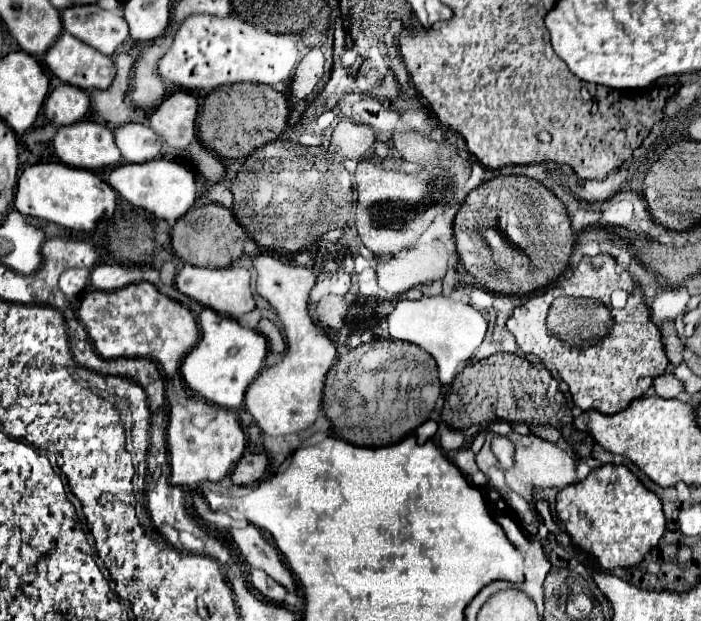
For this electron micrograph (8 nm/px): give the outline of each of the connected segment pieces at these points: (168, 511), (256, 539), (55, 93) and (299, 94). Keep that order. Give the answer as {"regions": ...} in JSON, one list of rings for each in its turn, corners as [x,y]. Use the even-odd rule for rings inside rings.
{"regions":[[[[149,468],[149,472],[147,472],[147,482],[149,482],[149,484],[147,484],[147,508],[149,508],[151,520],[153,520],[155,528],[163,534],[163,538],[165,538],[171,546],[175,546],[177,550],[185,550],[185,546],[183,546],[183,542],[181,542],[181,534],[185,532],[185,534],[193,534],[195,538],[199,538],[199,540],[203,542],[205,554],[209,554],[209,556],[213,556],[213,558],[217,558],[217,560],[229,560],[229,552],[219,544],[219,540],[209,540],[207,534],[195,524],[195,520],[185,512],[185,506],[183,506],[183,490],[181,490],[179,486],[169,484],[167,474],[163,476],[163,474],[159,472],[157,478],[151,478],[151,468]]],[[[247,526],[241,530],[231,530],[231,538],[245,556],[245,560],[263,572],[283,584],[289,592],[297,594],[297,584],[291,576],[291,572],[285,568],[279,552],[261,536],[261,532],[255,526]]],[[[61,84],[49,92],[43,110],[51,124],[69,126],[83,120],[85,112],[89,110],[89,96],[81,88]]],[[[313,48],[297,66],[297,72],[293,76],[293,84],[291,84],[291,94],[295,98],[307,98],[313,88],[317,86],[319,78],[323,76],[323,52],[319,48]]]]}

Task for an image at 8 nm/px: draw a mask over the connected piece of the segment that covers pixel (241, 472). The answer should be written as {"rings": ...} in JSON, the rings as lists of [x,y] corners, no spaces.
{"rings":[[[245,452],[231,474],[231,482],[243,486],[253,484],[261,480],[265,470],[267,470],[267,456],[263,452]]]}

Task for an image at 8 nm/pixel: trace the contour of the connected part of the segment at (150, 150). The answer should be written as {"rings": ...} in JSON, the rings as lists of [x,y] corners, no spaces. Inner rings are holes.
{"rings":[[[123,124],[113,130],[113,136],[125,162],[149,162],[161,154],[159,136],[145,124]]]}

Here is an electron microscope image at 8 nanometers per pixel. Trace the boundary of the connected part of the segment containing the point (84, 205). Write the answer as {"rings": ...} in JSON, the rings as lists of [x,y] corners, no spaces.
{"rings":[[[41,162],[25,168],[19,176],[13,208],[25,216],[55,222],[69,230],[89,232],[95,228],[99,218],[113,216],[115,200],[115,190],[97,174],[83,168],[69,168],[61,162]]]}

